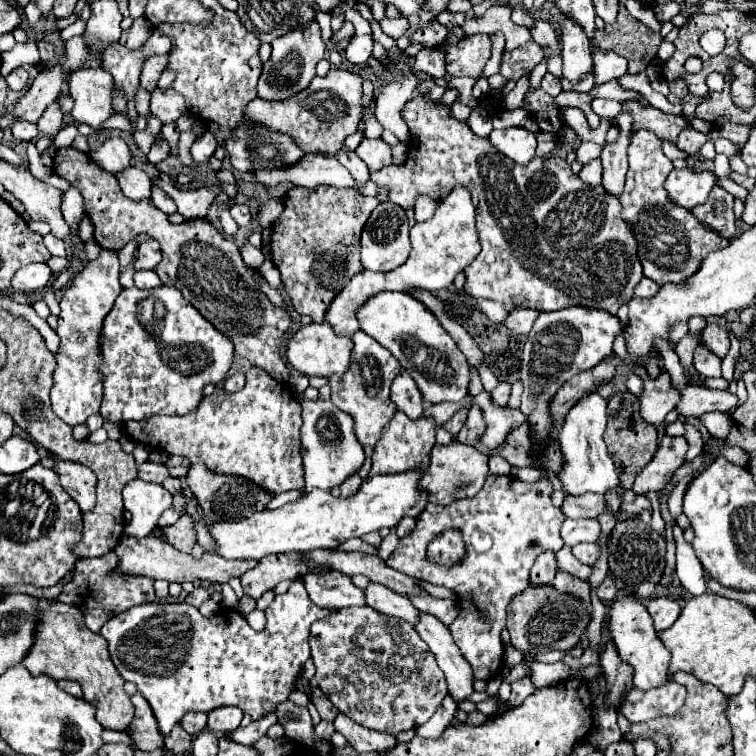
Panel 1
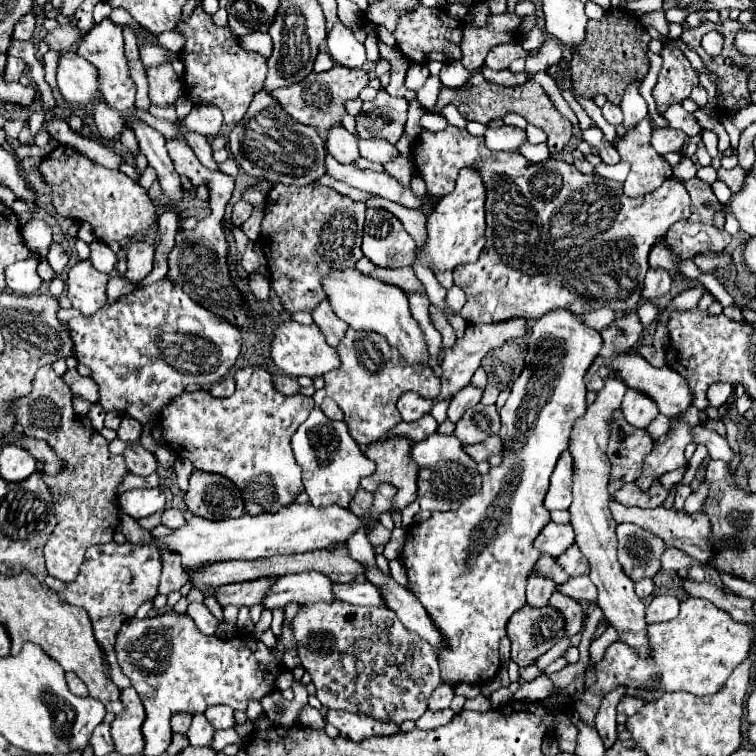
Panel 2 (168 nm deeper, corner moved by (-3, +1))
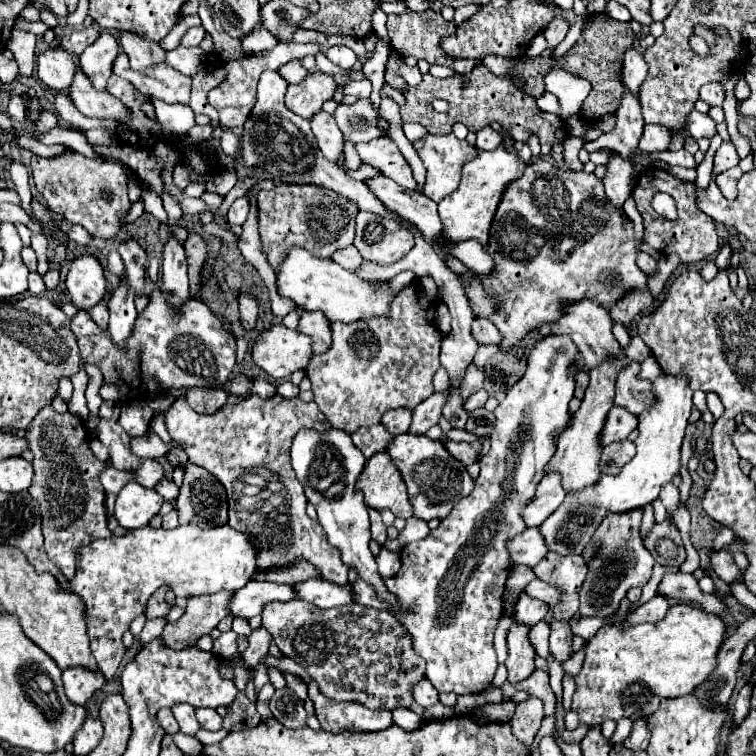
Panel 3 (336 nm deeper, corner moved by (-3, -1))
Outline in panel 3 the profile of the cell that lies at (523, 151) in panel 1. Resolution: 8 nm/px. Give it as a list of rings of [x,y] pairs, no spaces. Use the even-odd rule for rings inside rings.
[[[485,126],[485,128],[481,128],[479,132],[477,132],[477,142],[475,142],[475,146],[479,148],[479,150],[493,150],[493,148],[497,148],[501,144],[501,136],[491,128],[491,126]]]

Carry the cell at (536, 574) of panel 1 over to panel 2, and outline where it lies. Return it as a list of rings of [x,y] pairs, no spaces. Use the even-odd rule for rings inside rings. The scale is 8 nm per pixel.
[[[533,572],[529,576],[529,584],[527,584],[527,604],[529,606],[545,606],[549,602],[549,596],[553,594],[555,586],[557,584],[551,582],[551,578]]]

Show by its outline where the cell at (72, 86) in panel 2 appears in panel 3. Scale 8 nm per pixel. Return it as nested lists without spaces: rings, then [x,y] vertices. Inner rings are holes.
[[[61,48],[37,50],[37,76],[53,92],[67,90],[77,70],[73,56]]]

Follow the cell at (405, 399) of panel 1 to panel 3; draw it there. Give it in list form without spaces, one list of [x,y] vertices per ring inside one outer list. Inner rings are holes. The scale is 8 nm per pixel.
[[[391,410],[391,412],[385,412],[383,414],[383,426],[387,428],[387,432],[391,432],[393,436],[397,434],[405,434],[409,424],[411,424],[411,410]]]

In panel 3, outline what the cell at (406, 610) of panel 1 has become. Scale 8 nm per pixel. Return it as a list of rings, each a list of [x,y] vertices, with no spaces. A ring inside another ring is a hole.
[[[323,578],[315,580],[303,580],[303,584],[293,586],[295,592],[299,592],[297,598],[307,600],[319,608],[333,608],[333,606],[343,606],[351,604],[351,586],[337,586],[333,582],[327,582]]]

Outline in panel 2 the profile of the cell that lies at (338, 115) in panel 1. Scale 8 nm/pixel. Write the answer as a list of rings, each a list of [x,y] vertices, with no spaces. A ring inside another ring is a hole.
[[[335,66],[327,72],[311,72],[305,80],[289,86],[289,88],[279,88],[273,90],[271,96],[283,106],[283,110],[287,110],[287,114],[291,114],[291,118],[295,118],[297,122],[311,126],[319,132],[319,136],[323,138],[323,142],[327,140],[327,130],[331,130],[331,126],[341,126],[341,116],[347,112],[345,110],[345,102],[347,100],[357,100],[359,92],[367,86],[369,76],[363,70],[351,70],[345,66]]]

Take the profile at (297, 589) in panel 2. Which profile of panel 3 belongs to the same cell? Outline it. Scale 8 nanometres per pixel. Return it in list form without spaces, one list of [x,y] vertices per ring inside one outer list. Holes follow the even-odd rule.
[[[251,580],[247,586],[233,592],[231,604],[229,604],[229,614],[233,618],[251,620],[253,616],[261,614],[263,604],[267,604],[271,600],[287,602],[293,598],[295,598],[295,592],[289,584],[271,584],[271,582]]]

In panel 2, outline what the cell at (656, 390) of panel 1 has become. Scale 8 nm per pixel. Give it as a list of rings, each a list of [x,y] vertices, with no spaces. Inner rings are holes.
[[[627,390],[621,402],[621,410],[625,414],[625,420],[637,428],[647,428],[659,414],[655,402],[651,402],[651,398],[647,398],[647,394],[643,394],[641,390]]]

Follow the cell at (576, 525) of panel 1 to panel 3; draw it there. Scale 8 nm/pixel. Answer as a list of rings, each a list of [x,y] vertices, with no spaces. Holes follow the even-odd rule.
[[[527,528],[527,532],[507,540],[507,550],[511,552],[513,564],[527,564],[531,568],[547,554],[543,536],[537,528]]]

